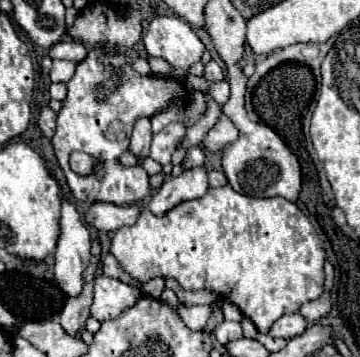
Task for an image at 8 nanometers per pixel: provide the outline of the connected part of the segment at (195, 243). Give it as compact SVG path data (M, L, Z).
M230 186L210 188L202 198L186 200L164 216L154 216L150 208L142 208L132 226L116 230L110 254L140 286L160 276L164 280L176 280L184 290L216 292L238 306L264 334L278 318L298 312L302 304L316 300L324 290L324 250L306 214L286 198L248 198L234 192Z

